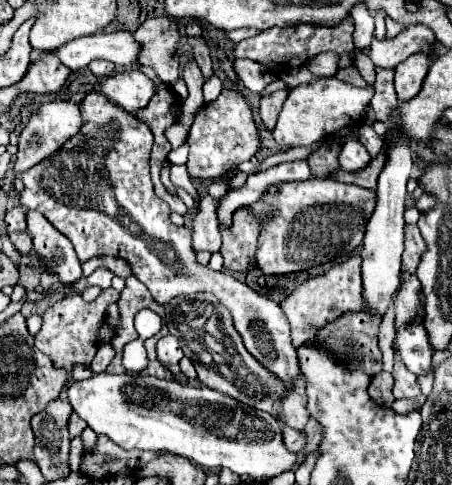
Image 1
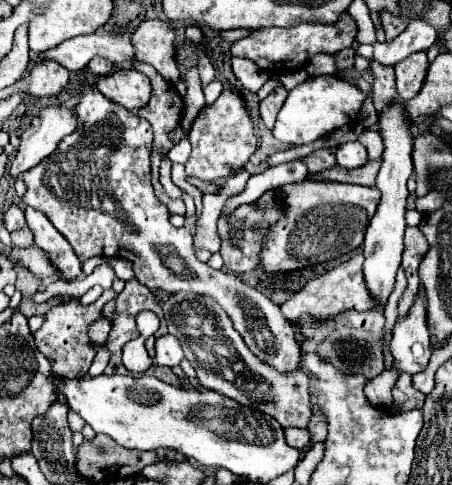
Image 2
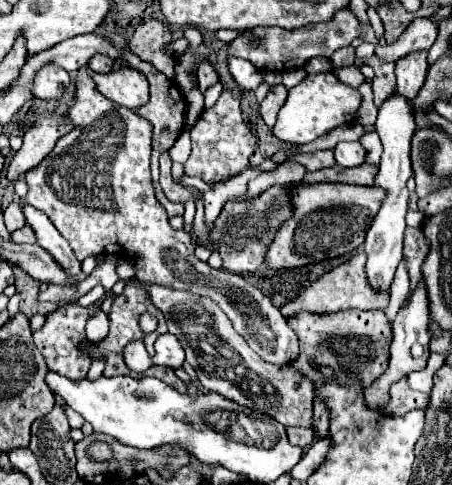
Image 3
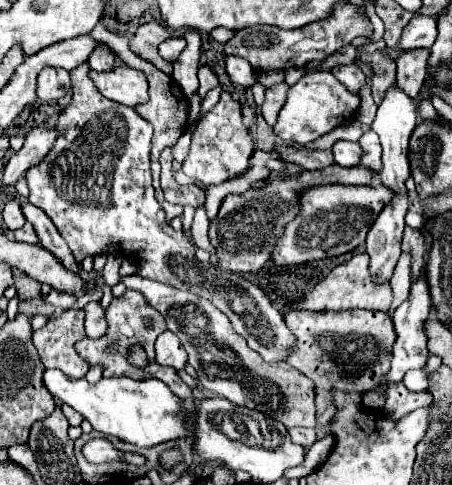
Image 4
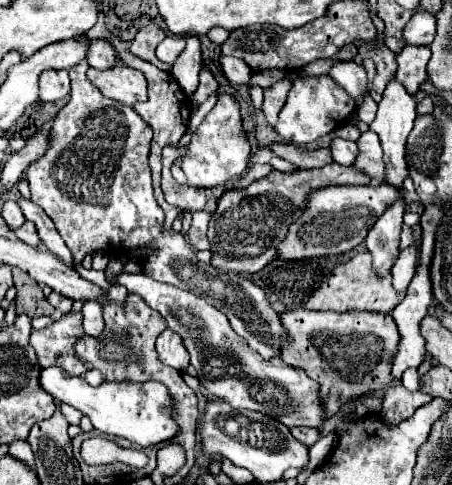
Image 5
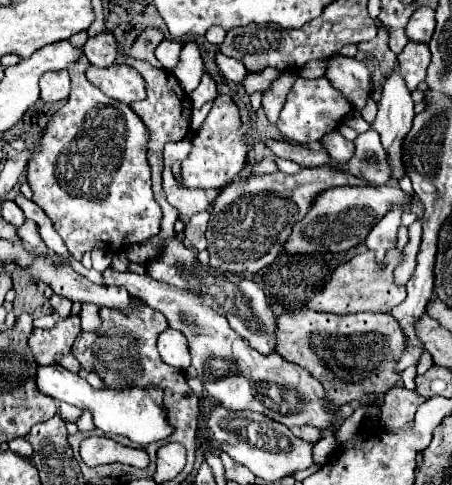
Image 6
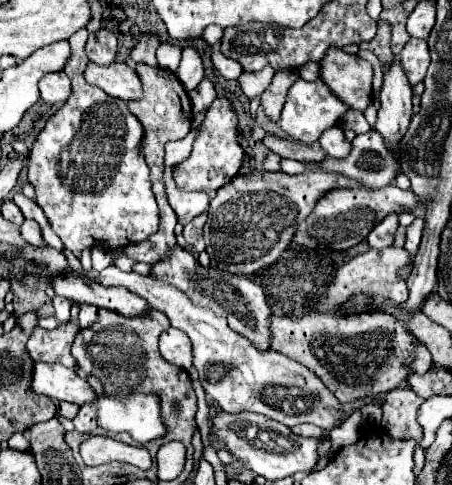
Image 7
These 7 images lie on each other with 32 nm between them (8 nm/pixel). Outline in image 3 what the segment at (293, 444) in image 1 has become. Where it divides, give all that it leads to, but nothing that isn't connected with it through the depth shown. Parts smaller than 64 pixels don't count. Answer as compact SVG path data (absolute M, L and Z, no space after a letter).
M288 427L288 440L290 444L296 444L300 448L308 448L314 442L314 430L312 428Z

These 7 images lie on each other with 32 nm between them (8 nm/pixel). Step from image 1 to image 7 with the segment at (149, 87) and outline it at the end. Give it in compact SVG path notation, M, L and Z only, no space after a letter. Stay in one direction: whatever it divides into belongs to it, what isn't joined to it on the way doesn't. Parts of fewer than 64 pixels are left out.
M88 62L86 80L88 80L88 84L98 86L106 94L120 98L124 102L138 100L142 96L142 86L140 86L138 74L126 62L112 62L108 66Z

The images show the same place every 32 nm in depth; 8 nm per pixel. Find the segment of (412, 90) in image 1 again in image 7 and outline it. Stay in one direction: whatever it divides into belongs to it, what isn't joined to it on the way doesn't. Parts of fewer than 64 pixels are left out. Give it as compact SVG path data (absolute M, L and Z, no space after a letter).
M410 38L404 50L400 52L400 62L404 66L404 72L410 80L410 84L418 84L424 80L428 64L430 64L430 54L428 54L428 44L426 40L420 38Z

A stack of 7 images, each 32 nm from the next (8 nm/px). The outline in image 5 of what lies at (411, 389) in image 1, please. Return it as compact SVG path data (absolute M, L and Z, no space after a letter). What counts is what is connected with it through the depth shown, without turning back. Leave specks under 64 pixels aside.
M394 384L384 394L380 416L382 416L384 424L398 426L404 420L408 420L408 416L412 416L412 412L416 412L418 406L422 406L430 400L432 400L432 396L426 396L422 392L410 392L402 384Z

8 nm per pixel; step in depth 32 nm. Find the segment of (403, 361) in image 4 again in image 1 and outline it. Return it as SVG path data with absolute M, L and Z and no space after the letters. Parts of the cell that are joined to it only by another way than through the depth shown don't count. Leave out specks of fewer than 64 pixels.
M420 304L416 316L404 324L404 328L396 328L396 338L394 338L394 352L404 360L404 366L410 372L424 374L430 370L430 358L432 358L432 348L428 344L428 332L424 332L424 306Z

